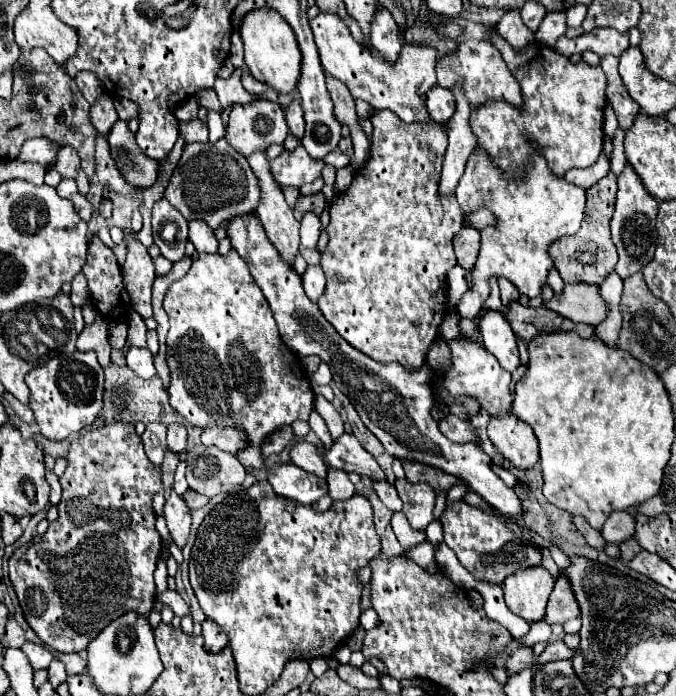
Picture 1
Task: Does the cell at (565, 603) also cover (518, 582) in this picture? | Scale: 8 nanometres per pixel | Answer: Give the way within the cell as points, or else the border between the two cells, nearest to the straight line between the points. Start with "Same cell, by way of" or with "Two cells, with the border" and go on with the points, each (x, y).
Two cells, with the border (544, 620), (548, 600), (550, 594), (553, 592), (556, 583), (556, 578)

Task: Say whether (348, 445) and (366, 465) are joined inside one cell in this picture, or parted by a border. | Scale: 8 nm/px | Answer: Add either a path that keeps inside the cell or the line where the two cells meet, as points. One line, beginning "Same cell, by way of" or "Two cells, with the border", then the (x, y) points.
Same cell, by way of (358, 453)

